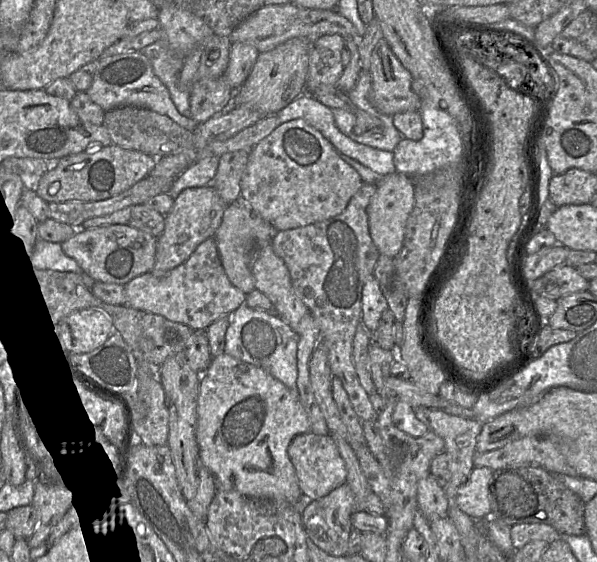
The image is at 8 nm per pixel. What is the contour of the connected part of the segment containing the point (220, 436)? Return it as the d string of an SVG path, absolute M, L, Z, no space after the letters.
M223 353L213 357L201 374L196 440L201 461L215 479L216 491L236 491L301 509L306 501L287 450L295 436L310 430L297 393L264 369Z

